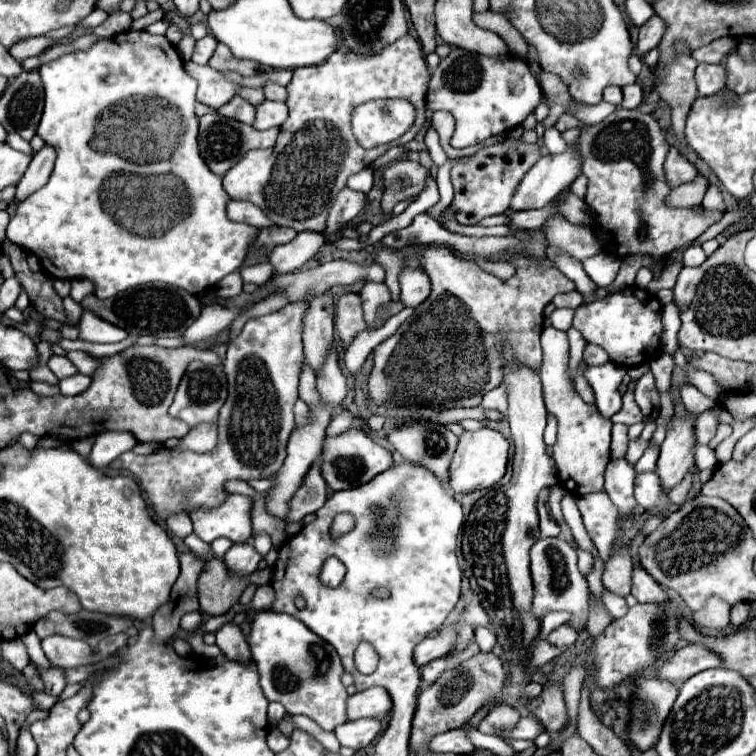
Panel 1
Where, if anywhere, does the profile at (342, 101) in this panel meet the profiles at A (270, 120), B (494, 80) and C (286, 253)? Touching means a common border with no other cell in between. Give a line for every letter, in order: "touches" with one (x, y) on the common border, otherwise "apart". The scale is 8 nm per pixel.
A: touches (287, 114)
B: touches (426, 93)
C: touches (310, 229)

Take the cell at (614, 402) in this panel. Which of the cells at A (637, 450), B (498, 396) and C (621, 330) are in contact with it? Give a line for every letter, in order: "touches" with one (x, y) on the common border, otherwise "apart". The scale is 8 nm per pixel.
A: apart
B: apart
C: touches (618, 364)

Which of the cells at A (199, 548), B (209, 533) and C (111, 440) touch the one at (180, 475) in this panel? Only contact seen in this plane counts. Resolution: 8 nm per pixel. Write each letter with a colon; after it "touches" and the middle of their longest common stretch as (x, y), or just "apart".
A: apart
B: touches (211, 506)
C: touches (120, 455)

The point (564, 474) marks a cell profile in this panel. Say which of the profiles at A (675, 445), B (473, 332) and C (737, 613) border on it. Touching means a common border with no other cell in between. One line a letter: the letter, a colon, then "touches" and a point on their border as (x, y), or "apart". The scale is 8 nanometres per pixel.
A: apart
B: touches (540, 347)
C: apart

